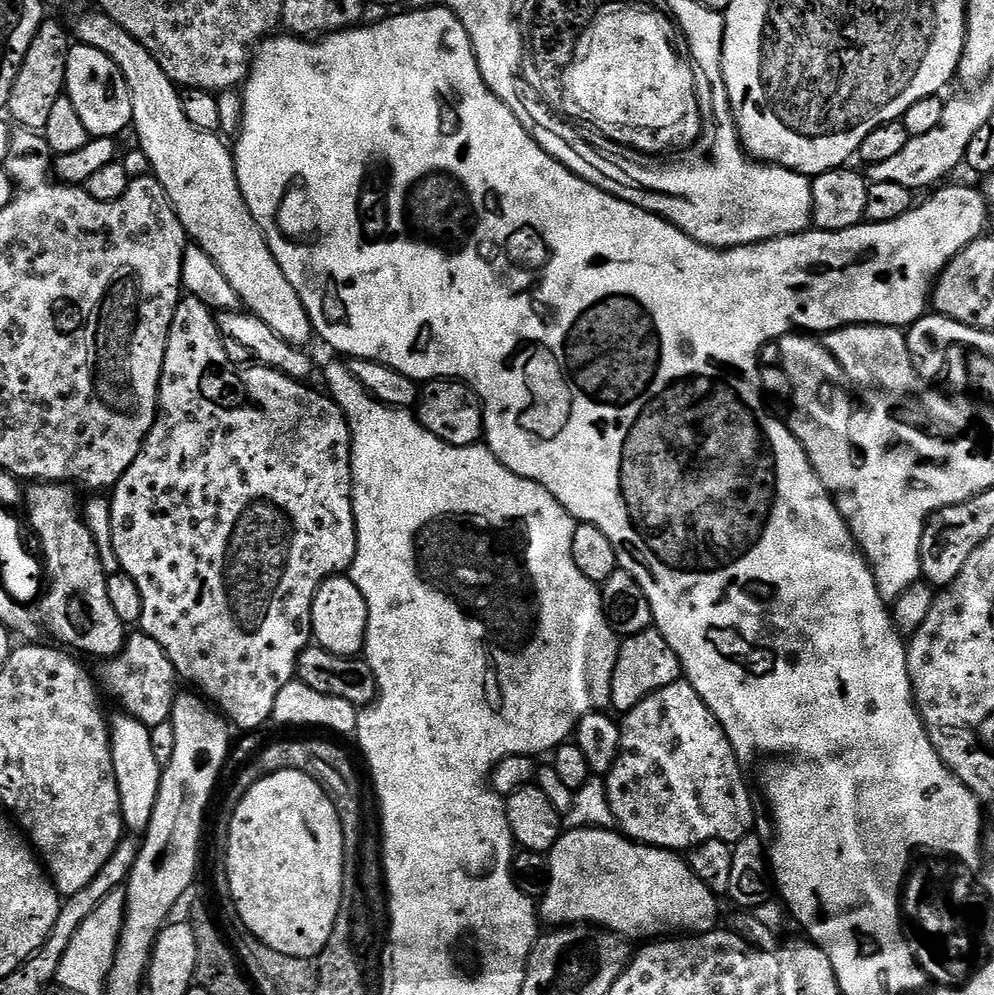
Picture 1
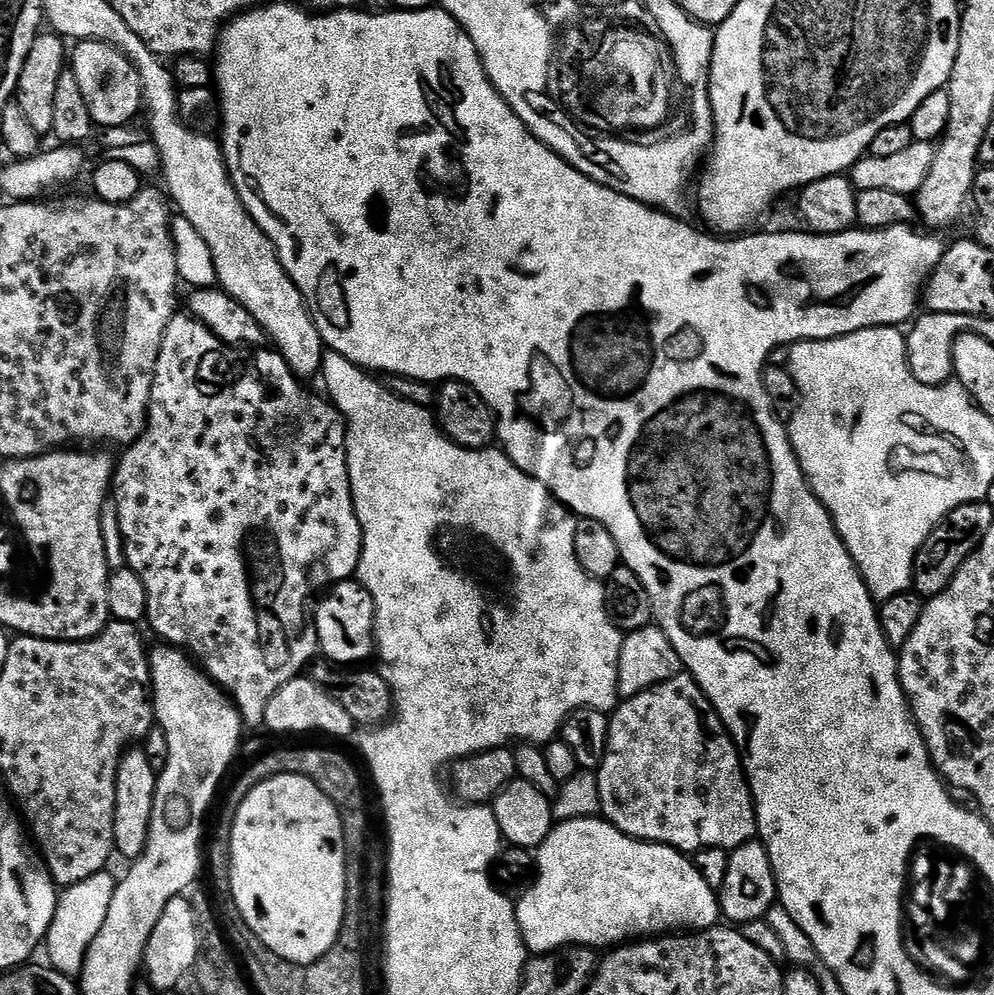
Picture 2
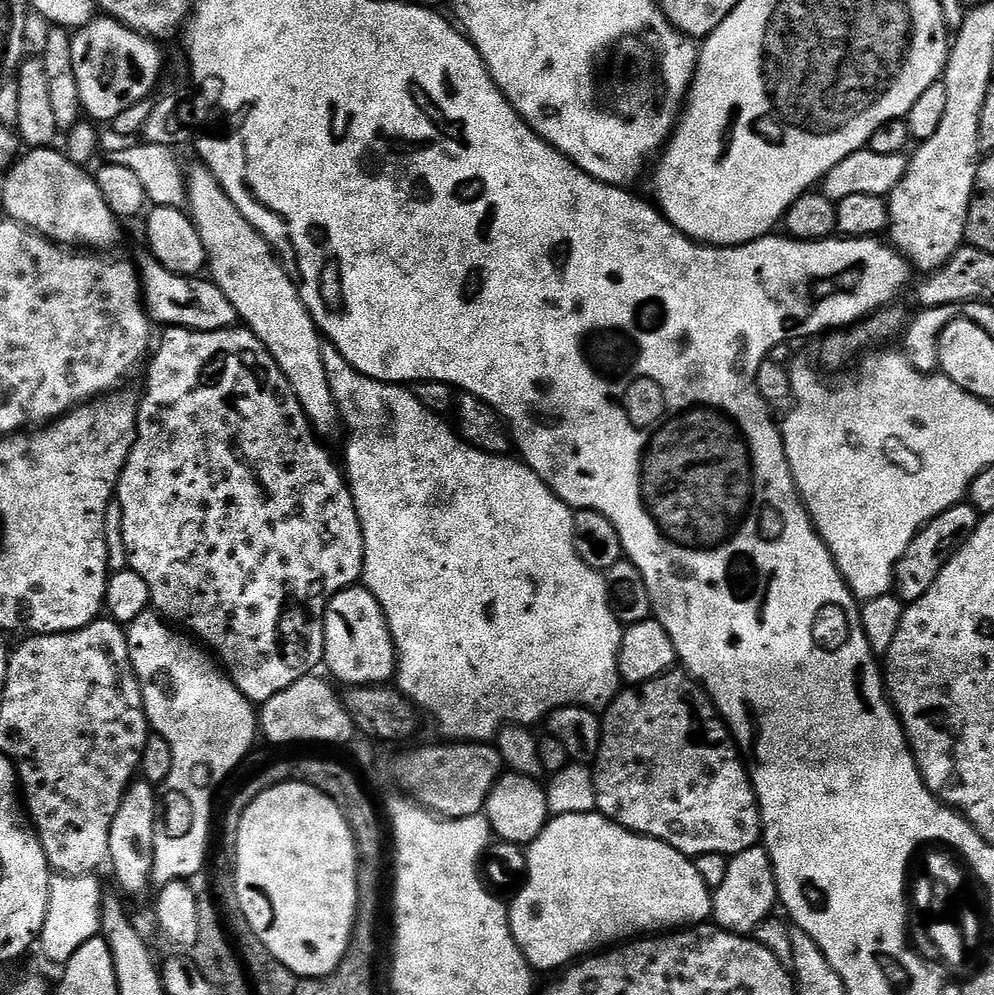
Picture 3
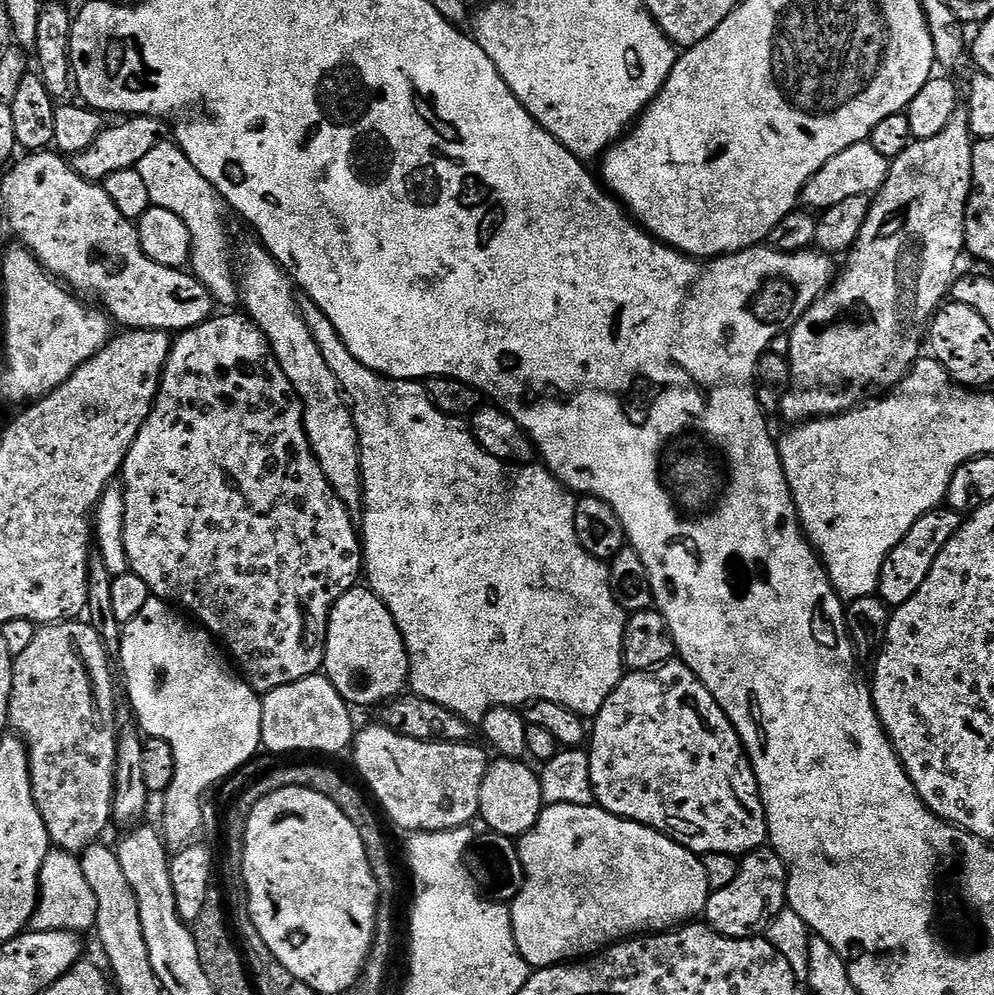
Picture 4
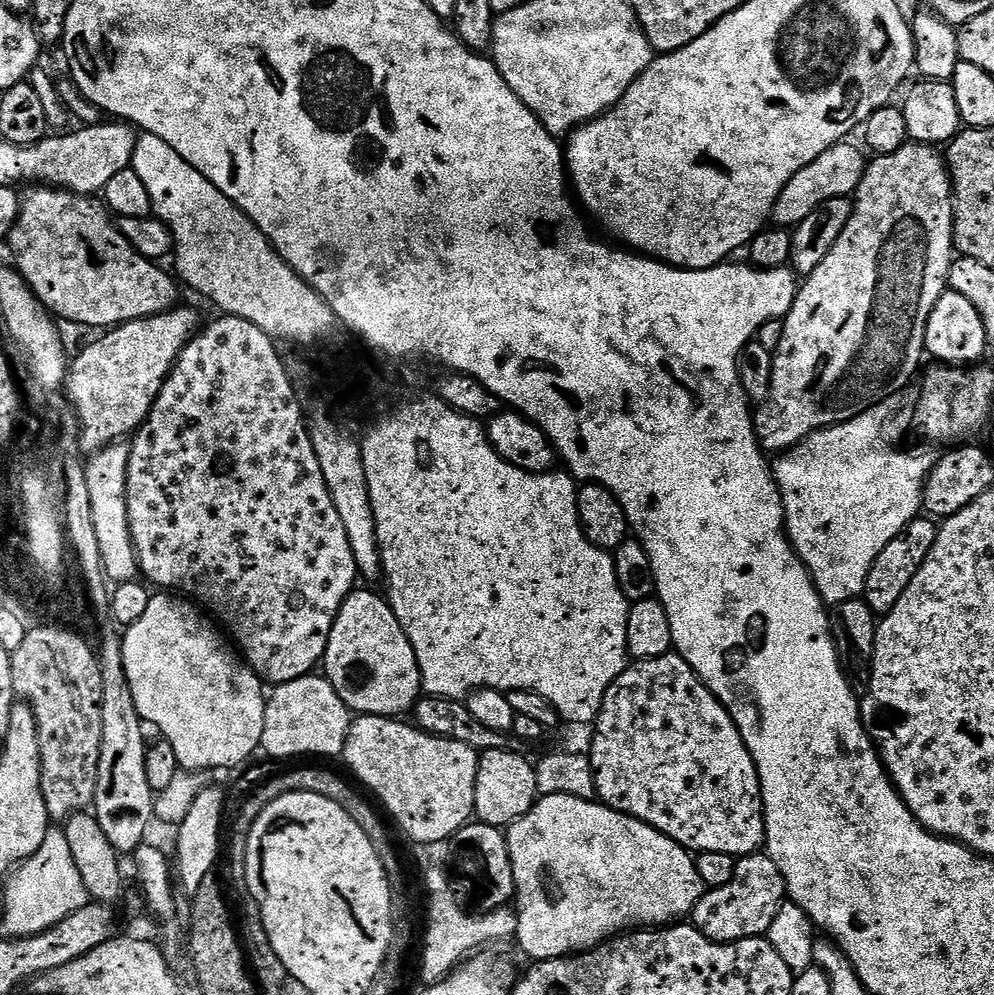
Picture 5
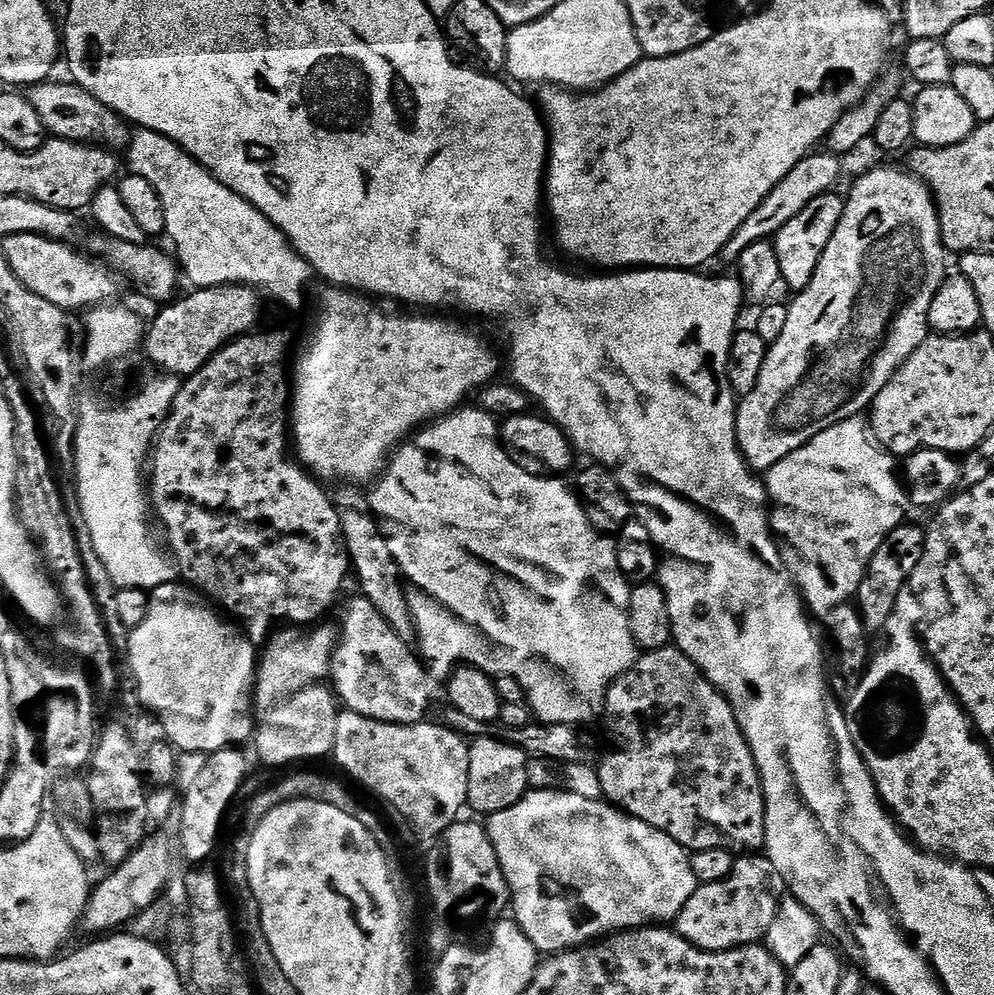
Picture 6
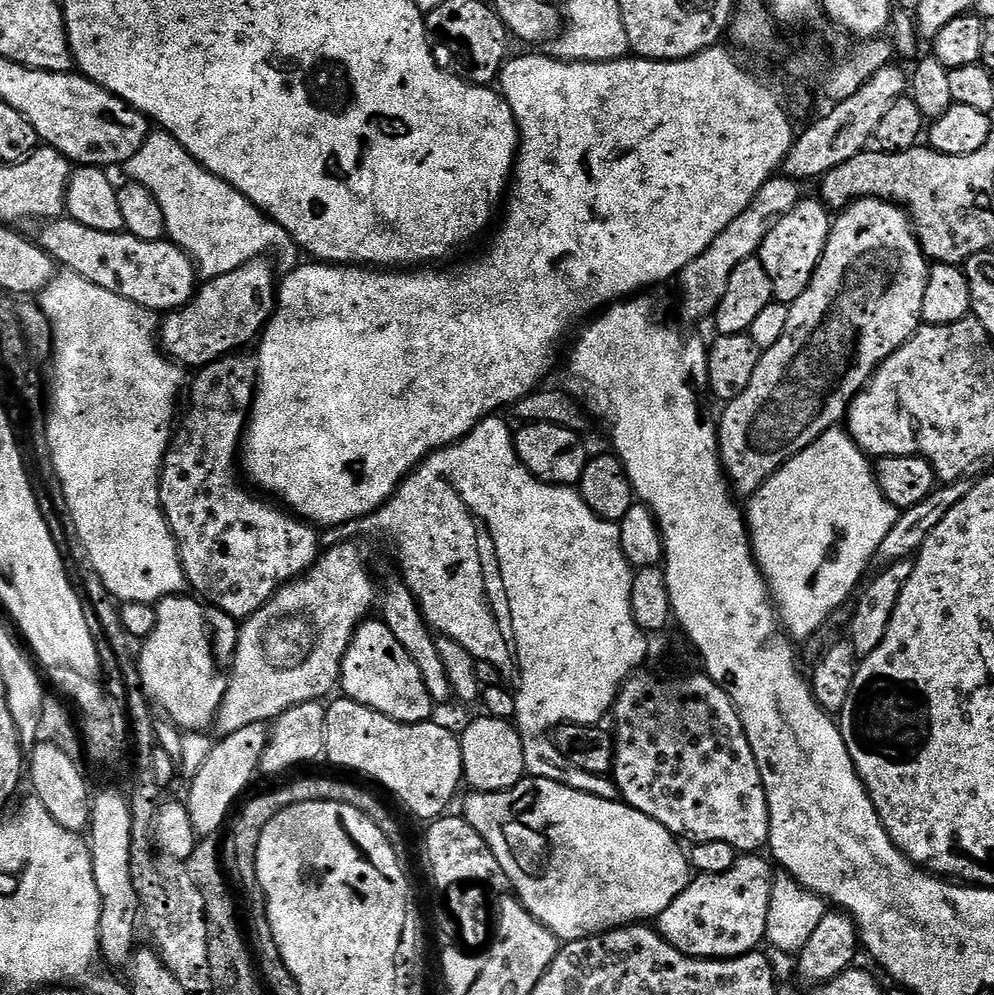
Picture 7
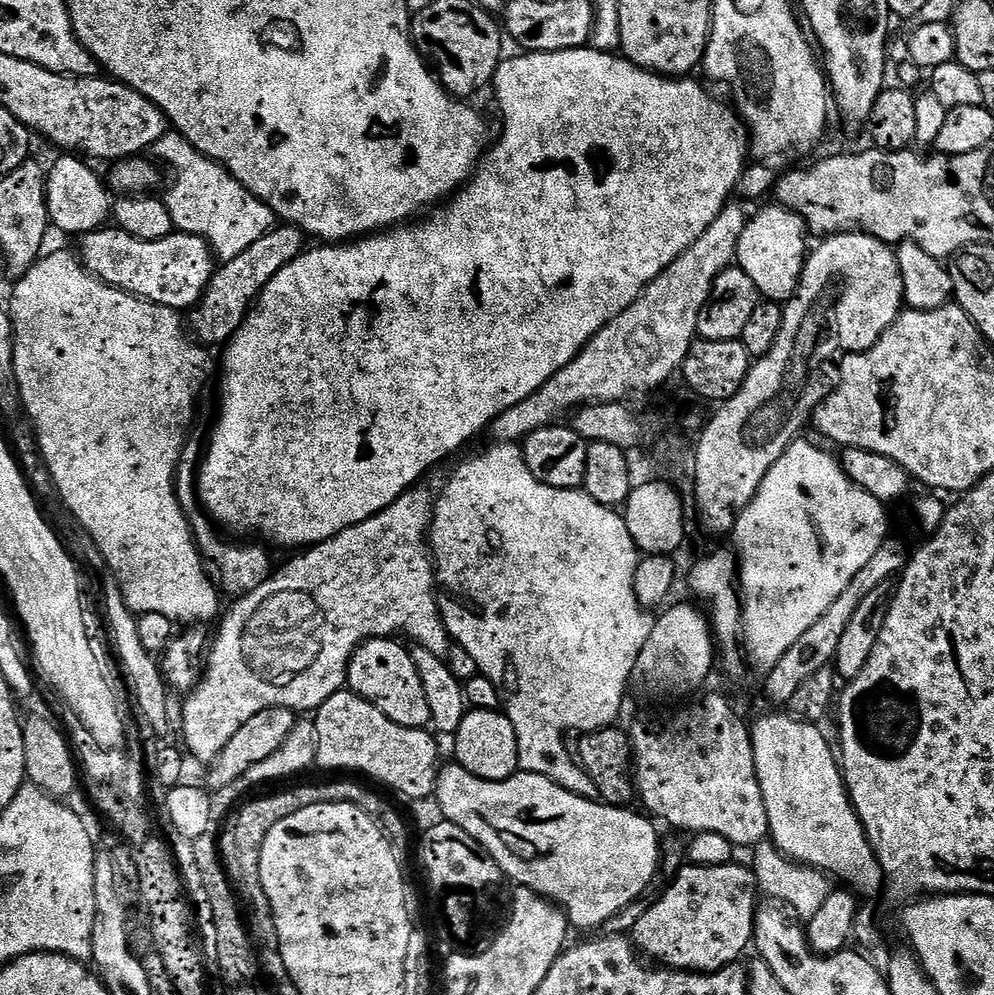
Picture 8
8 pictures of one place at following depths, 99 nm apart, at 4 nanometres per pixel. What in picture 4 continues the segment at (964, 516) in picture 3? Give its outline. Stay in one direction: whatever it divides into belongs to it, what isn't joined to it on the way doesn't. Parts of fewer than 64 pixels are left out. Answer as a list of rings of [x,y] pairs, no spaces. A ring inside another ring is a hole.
[[[937,510],[928,512],[922,518],[918,518],[914,526],[910,526],[906,538],[902,538],[902,542],[898,542],[894,550],[890,550],[886,562],[882,562],[882,574],[878,578],[876,590],[889,609],[894,610],[910,602],[910,598],[918,594],[918,586],[926,582],[926,574],[930,574],[930,566],[934,566],[934,558],[938,558],[940,550],[946,546],[946,542],[950,542],[952,535],[960,529],[961,523],[961,513]]]

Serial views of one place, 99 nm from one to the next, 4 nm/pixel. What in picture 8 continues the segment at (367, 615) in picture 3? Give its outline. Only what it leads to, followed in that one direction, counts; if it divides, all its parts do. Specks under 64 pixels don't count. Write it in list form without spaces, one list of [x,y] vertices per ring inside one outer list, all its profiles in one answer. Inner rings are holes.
[[[373,638],[364,641],[353,654],[351,662],[348,663],[346,684],[363,700],[370,702],[378,710],[382,710],[382,714],[386,714],[386,718],[390,718],[407,728],[427,729],[431,725],[432,715],[430,714],[430,706],[426,702],[426,690],[422,690],[422,678],[418,678],[418,670],[412,661],[411,651],[407,647],[403,648],[398,641],[399,639],[396,638]]]

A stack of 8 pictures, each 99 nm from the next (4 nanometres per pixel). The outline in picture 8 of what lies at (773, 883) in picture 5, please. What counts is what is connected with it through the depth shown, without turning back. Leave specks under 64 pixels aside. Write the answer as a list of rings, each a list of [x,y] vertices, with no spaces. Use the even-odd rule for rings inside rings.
[[[739,862],[726,866],[688,864],[671,880],[672,885],[645,907],[633,926],[632,943],[649,961],[681,972],[719,972],[737,963],[753,943],[756,931],[758,885],[751,867]]]

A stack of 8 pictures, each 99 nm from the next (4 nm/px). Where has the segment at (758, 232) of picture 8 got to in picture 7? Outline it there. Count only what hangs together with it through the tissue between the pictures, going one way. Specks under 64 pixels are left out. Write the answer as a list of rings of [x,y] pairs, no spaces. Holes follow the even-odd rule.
[[[804,198],[781,220],[777,220],[770,234],[766,234],[758,258],[762,266],[766,266],[766,274],[770,276],[772,294],[776,302],[790,306],[795,300],[802,298],[824,253],[828,235],[832,232],[832,222],[833,217],[829,209],[819,199]]]

